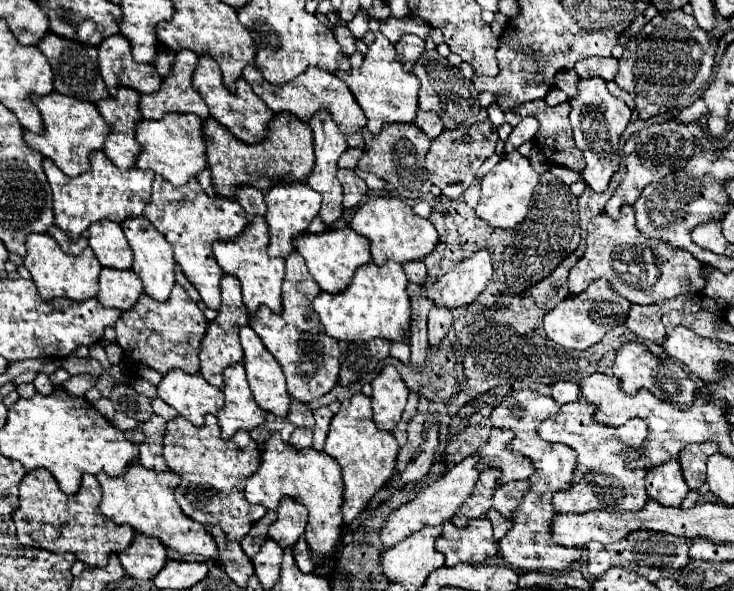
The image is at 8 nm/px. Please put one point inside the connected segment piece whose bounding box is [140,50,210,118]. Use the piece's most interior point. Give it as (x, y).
(176, 94)

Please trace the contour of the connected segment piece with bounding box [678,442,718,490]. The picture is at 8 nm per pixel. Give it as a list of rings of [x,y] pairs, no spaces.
[[[704,442],[704,444],[688,444],[682,452],[680,452],[680,468],[684,474],[686,484],[692,490],[698,490],[704,484],[704,474],[706,474],[706,460],[708,456],[718,452],[718,444],[716,442]]]

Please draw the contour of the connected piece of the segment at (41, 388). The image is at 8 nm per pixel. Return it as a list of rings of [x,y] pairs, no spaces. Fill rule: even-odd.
[[[38,372],[38,374],[36,374],[36,378],[34,378],[34,386],[36,386],[36,390],[38,390],[40,394],[50,394],[50,392],[54,390],[50,378],[48,378],[44,372]]]

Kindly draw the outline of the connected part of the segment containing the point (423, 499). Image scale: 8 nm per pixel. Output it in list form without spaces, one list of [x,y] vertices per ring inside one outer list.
[[[468,456],[466,460],[462,460],[460,464],[456,464],[452,470],[448,470],[442,478],[438,478],[434,484],[430,484],[426,490],[422,490],[422,494],[406,504],[402,504],[400,508],[392,510],[392,514],[386,520],[386,526],[380,530],[380,540],[384,544],[384,550],[390,550],[392,546],[396,546],[398,542],[406,540],[410,534],[418,532],[424,526],[440,526],[442,522],[450,520],[452,514],[456,514],[456,510],[462,506],[462,502],[470,496],[474,482],[478,480],[478,456]]]

